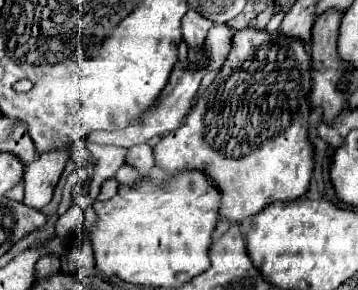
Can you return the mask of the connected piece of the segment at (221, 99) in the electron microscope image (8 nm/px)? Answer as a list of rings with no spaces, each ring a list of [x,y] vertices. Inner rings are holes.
[[[236,30],[228,62],[222,66],[208,90],[196,100],[186,122],[154,146],[156,166],[170,174],[184,170],[204,172],[222,194],[220,220],[228,220],[232,224],[240,224],[272,202],[292,202],[306,194],[314,168],[312,144],[308,142],[308,94],[310,58],[300,42],[292,42],[292,38],[268,34],[264,30]]]

